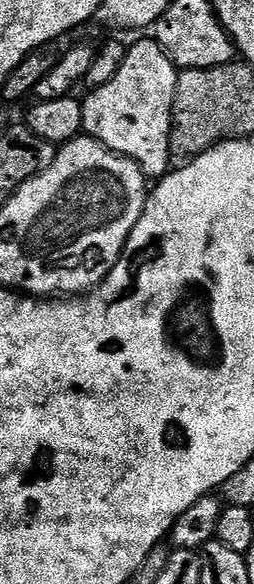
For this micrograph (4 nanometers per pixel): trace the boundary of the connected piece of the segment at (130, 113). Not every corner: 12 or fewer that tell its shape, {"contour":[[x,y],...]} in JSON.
{"contour":[[131,43],[83,104],[83,131],[158,181],[179,71]]}

